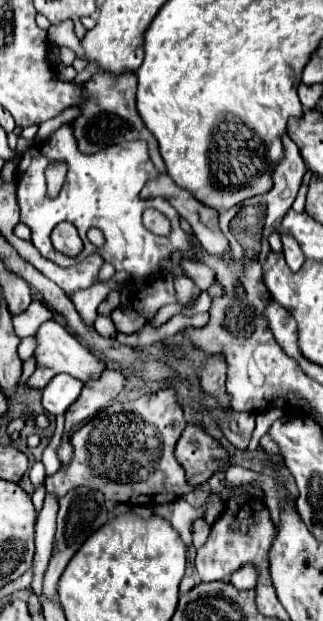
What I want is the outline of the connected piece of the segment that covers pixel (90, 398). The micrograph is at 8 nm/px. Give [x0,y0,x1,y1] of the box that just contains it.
[58,369,126,463]

